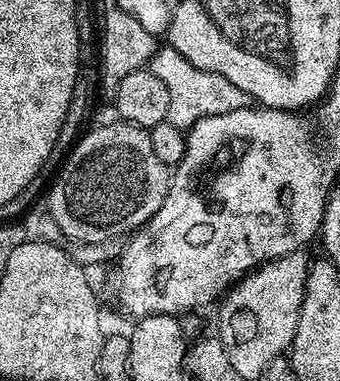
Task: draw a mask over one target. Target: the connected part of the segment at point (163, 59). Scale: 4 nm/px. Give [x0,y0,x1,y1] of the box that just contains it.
[149,46,253,131]

